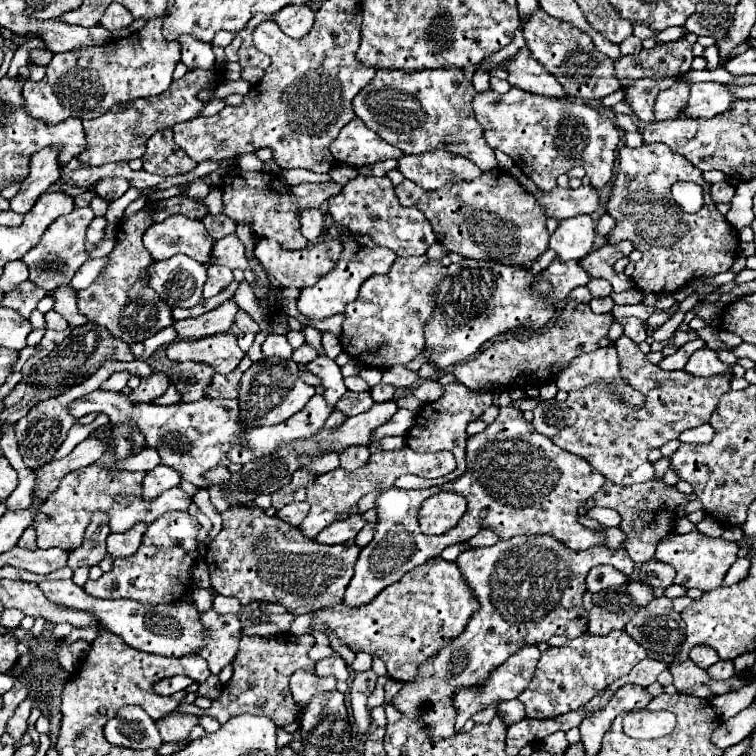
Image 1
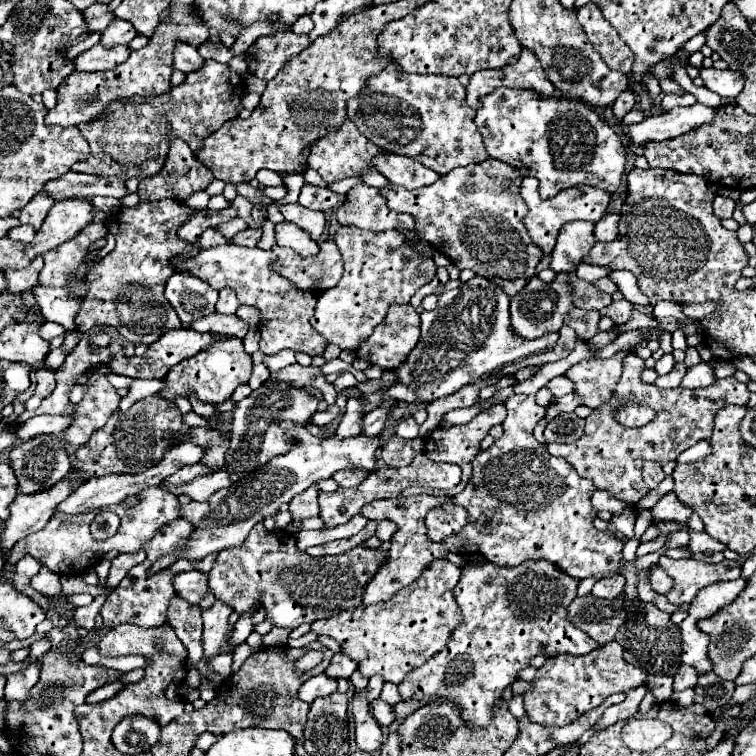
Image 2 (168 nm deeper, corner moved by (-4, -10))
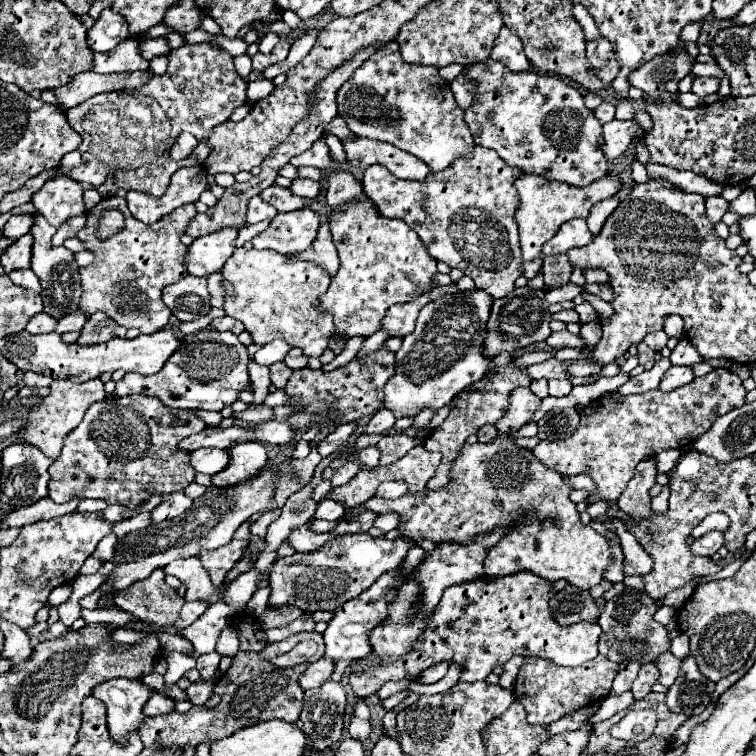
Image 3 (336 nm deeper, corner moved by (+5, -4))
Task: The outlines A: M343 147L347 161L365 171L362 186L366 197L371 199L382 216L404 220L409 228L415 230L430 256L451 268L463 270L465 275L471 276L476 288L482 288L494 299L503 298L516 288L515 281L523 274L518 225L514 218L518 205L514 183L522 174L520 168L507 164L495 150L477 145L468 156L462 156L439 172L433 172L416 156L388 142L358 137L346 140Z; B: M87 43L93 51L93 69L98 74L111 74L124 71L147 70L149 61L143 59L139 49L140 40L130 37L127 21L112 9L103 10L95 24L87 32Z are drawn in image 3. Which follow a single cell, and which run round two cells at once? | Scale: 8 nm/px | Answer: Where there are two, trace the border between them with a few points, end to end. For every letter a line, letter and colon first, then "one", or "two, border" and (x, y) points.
A: two, border (364, 170), (370, 165), (380, 164), (398, 177), (416, 180), (422, 179), (431, 171)
B: two, border (129, 37), (127, 36), (109, 51), (93, 51)

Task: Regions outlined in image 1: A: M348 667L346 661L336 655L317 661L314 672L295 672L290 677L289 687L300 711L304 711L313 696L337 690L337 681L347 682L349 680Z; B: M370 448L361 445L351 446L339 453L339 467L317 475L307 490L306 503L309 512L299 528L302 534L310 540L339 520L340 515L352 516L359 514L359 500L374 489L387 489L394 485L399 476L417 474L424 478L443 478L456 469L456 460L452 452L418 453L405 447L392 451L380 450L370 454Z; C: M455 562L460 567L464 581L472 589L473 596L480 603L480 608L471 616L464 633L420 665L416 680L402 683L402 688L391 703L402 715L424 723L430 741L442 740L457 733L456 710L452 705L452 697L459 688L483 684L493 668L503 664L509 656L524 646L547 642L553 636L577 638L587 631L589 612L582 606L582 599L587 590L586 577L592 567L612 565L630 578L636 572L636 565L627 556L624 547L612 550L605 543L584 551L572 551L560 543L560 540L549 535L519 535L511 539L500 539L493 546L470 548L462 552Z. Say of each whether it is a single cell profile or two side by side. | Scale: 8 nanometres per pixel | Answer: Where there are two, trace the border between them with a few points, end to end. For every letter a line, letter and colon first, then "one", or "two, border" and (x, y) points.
A: two, border (313, 672), (322, 677), (331, 675), (336, 681)
B: two, border (370, 454), (367, 460), (356, 469), (339, 467)
C: one

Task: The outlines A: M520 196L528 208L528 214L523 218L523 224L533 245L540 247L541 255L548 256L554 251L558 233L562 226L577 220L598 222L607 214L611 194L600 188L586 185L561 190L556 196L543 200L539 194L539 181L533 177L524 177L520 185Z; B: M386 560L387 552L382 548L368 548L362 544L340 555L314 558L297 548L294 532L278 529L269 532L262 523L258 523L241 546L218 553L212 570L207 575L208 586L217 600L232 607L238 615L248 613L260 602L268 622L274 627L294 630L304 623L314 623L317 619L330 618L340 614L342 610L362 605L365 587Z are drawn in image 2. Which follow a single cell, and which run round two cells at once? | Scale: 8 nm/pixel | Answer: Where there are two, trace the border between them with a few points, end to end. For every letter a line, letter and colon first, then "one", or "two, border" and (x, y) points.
A: one
B: one

